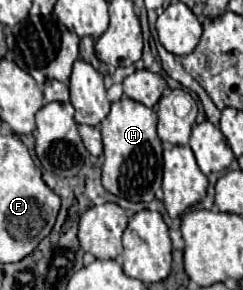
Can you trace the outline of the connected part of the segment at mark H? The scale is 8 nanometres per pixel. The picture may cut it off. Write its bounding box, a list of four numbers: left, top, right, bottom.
[102,97,162,203]

